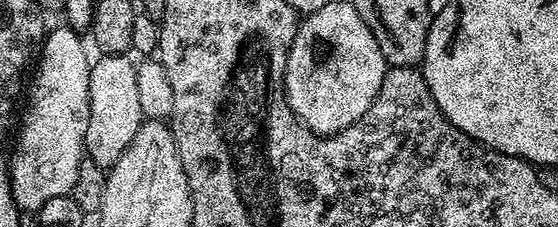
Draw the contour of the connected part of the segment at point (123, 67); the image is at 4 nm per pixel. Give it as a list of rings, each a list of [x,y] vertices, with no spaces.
[[[100,55],[92,61],[90,71],[90,123],[86,123],[86,139],[84,152],[87,160],[98,163],[105,171],[112,168],[114,163],[130,147],[134,135],[138,135],[140,126],[146,118],[142,113],[141,101],[138,99],[136,65],[128,55]]]

